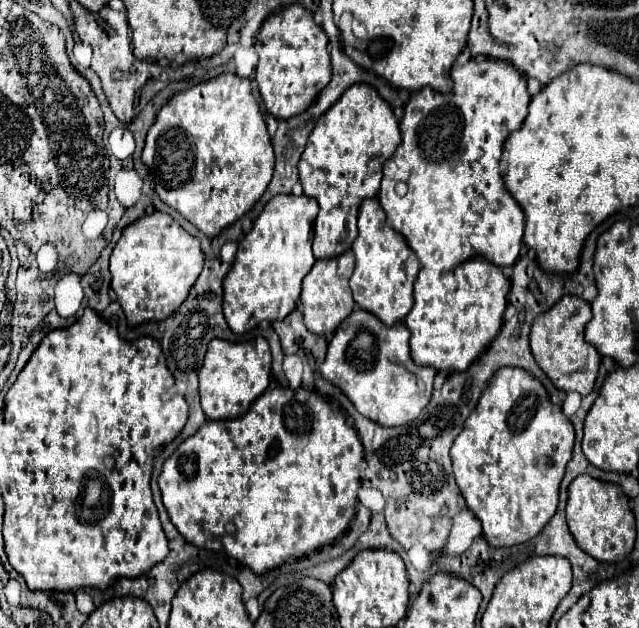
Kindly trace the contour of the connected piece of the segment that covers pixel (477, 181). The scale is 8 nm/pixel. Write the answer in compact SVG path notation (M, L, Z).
M469 59L463 65L453 65L451 77L453 77L453 91L451 93L437 93L437 91L425 87L425 89L411 95L411 101L405 107L405 121L401 119L401 125L399 125L401 127L401 145L397 147L395 155L383 167L383 181L381 181L381 189L379 189L377 199L379 199L381 207L385 209L387 225L393 227L395 231L399 231L401 235L405 235L405 241L409 243L411 251L417 255L421 267L427 269L429 273L445 273L445 271L457 267L459 263L473 259L475 255L483 255L483 259L487 259L489 263L495 263L501 269L511 267L517 261L521 245L523 245L521 237L523 237L523 227L525 227L525 213L519 207L519 203L503 189L503 179L499 173L499 157L501 157L503 143L509 137L509 133L519 129L527 117L527 105L531 101L531 97L527 93L527 81L513 65L509 65L505 61L497 61L497 59L483 59L483 61Z

